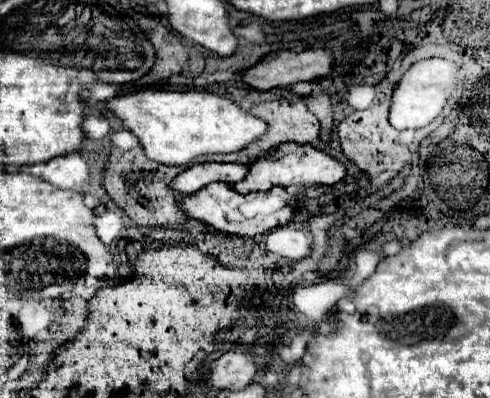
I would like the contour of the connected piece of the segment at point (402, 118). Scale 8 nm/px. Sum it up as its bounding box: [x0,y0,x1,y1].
[388,58,458,130]

